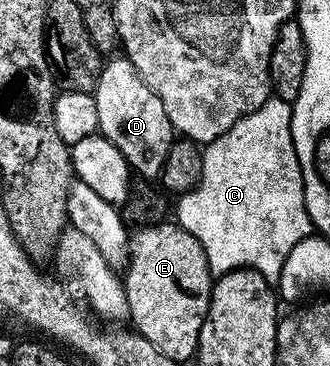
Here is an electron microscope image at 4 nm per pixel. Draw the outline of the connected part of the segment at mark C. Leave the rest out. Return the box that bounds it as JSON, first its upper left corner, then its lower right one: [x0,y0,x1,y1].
[173,97,313,283]

